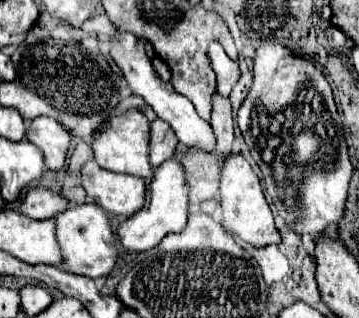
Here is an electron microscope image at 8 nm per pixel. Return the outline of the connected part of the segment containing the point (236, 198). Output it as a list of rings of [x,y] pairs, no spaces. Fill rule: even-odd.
[[[232,154],[230,158],[226,158],[220,170],[220,206],[222,206],[222,226],[234,236],[238,236],[242,242],[254,248],[280,244],[280,234],[274,226],[270,206],[262,194],[260,180],[254,174],[252,166],[240,154]]]

